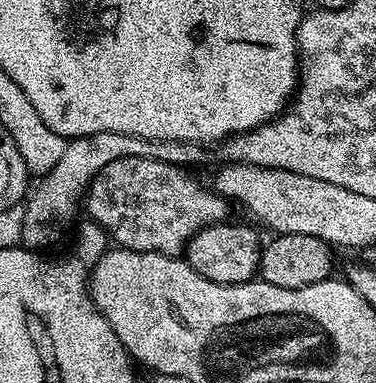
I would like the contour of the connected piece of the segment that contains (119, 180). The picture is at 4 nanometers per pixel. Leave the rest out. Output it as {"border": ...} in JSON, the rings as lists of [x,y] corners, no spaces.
{"border":[[[126,156],[109,162],[91,181],[85,193],[86,215],[107,230],[107,235],[120,248],[132,248],[138,252],[160,252],[166,256],[179,256],[187,243],[210,224],[222,224],[228,219],[228,201],[210,187],[202,188],[186,167],[150,160],[144,156]]]}

